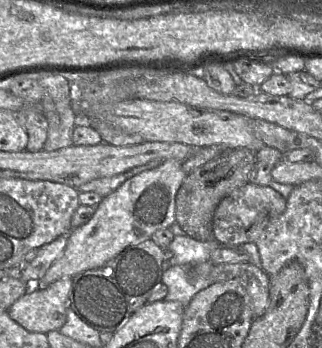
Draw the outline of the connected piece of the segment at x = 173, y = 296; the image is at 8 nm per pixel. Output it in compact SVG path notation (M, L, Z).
M171 265L163 272L162 283L168 288L163 300L179 301L186 307L196 293L213 284L210 277L205 280L191 270L193 266Z

